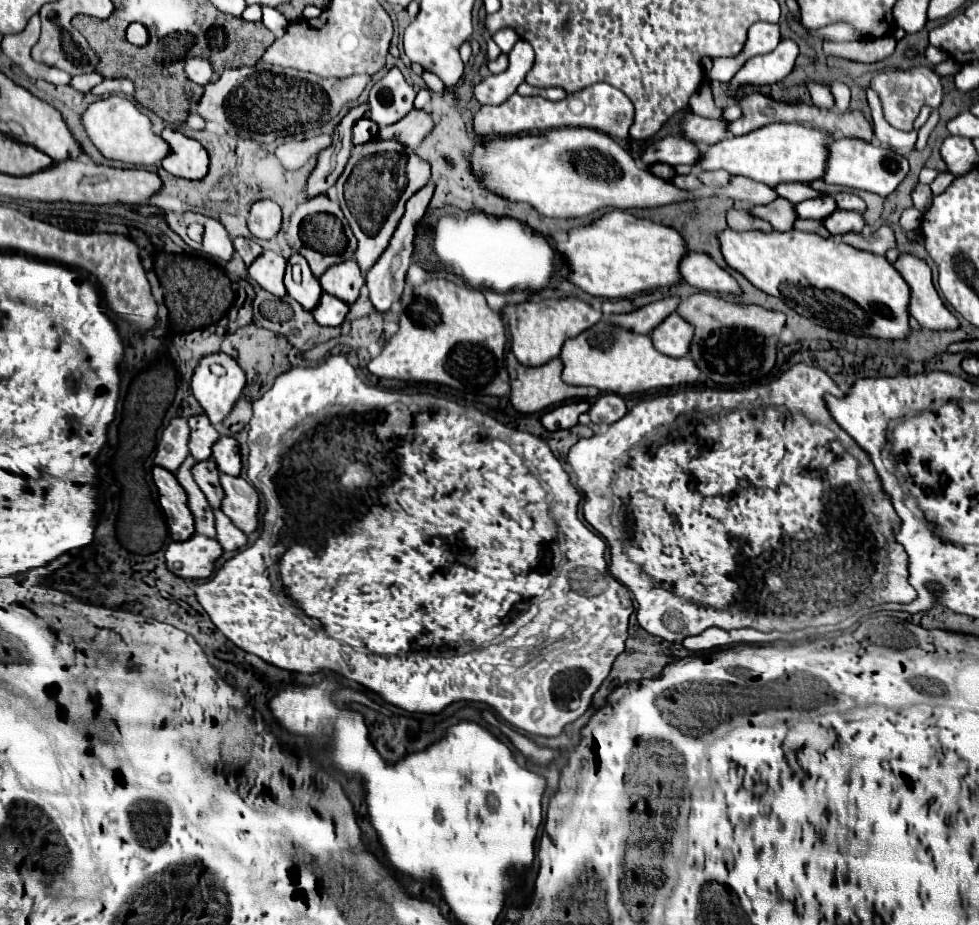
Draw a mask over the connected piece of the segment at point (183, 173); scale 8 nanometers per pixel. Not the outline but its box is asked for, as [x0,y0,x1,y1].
[161,128,209,180]

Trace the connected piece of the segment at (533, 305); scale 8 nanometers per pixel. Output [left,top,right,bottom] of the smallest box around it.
[501,298,601,366]

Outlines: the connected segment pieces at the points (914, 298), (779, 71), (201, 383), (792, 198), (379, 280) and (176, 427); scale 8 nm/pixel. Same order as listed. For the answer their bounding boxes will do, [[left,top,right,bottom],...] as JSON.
[[895,254,959,330],[727,39,797,98],[191,352,245,426],[775,184,821,204],[367,182,433,312],[155,418,189,472]]

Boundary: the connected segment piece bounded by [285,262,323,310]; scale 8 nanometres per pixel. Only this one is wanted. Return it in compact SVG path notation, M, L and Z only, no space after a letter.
M291 262L287 264L287 272L285 272L285 288L287 288L287 294L291 298L295 298L305 310L313 310L315 304L319 302L323 290L321 290L321 284L319 280L311 274L311 270L307 266L303 266L303 282L301 284L295 284L293 278L291 278Z

